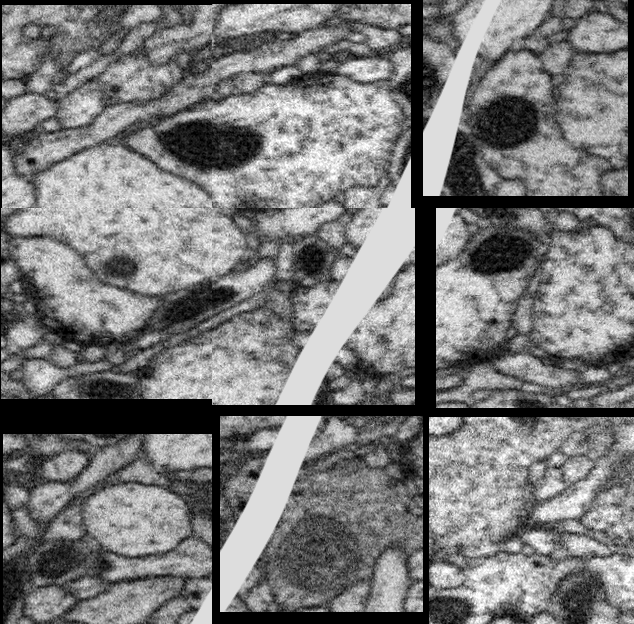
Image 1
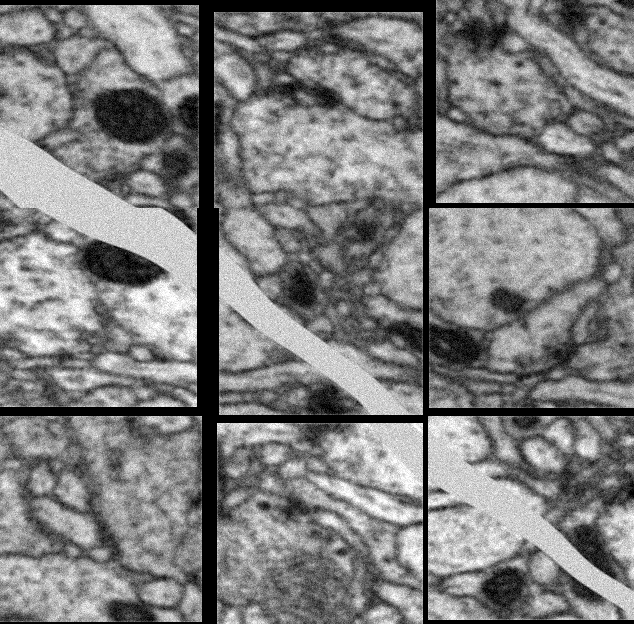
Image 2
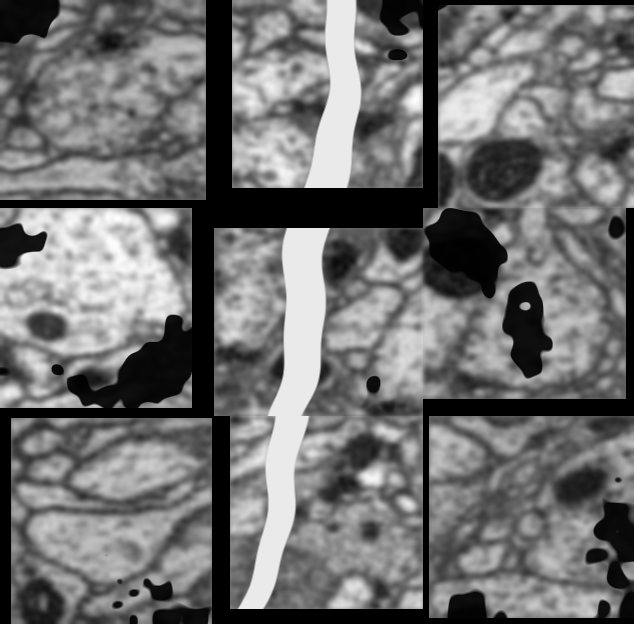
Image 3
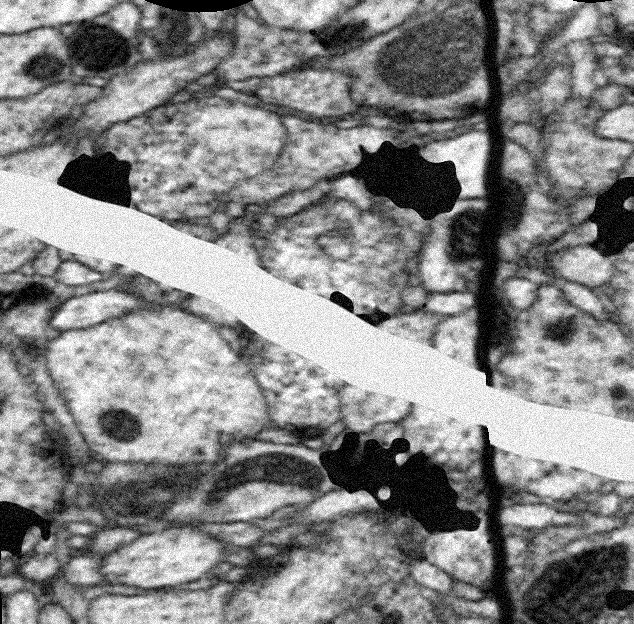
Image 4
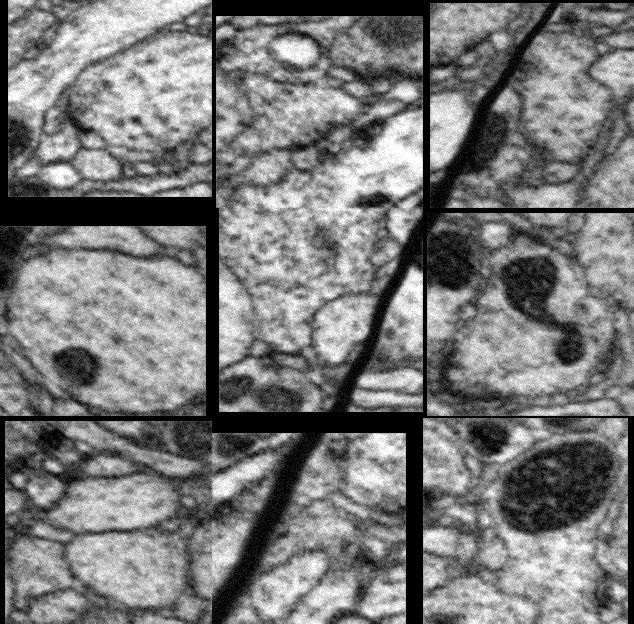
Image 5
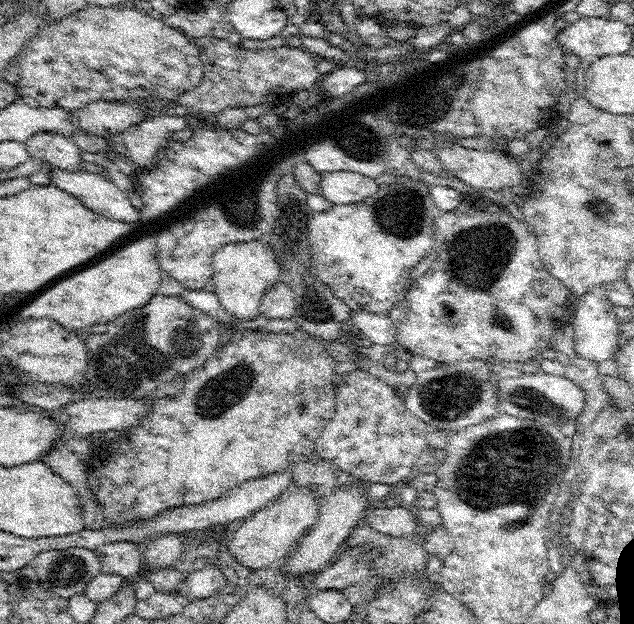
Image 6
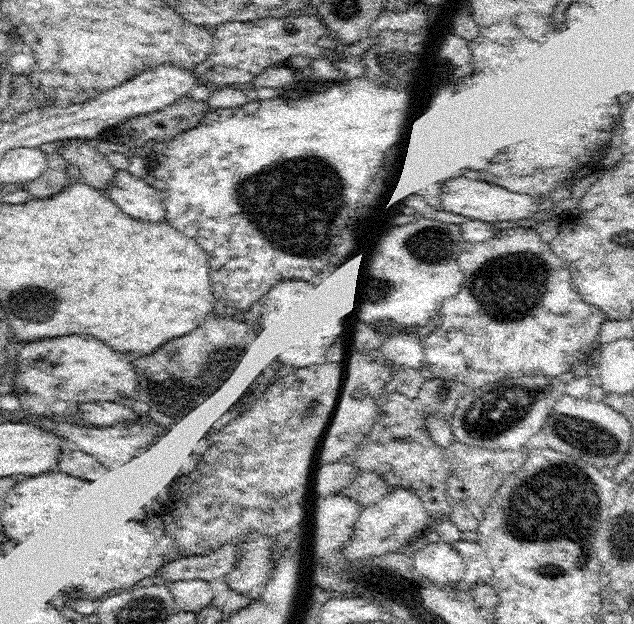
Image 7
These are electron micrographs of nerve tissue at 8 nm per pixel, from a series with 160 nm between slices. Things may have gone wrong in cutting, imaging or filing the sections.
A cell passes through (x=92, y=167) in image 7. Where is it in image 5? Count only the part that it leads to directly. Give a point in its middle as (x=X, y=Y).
(x=93, y=165)

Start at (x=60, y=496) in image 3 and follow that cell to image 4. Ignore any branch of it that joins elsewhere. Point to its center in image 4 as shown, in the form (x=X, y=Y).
(x=83, y=570)

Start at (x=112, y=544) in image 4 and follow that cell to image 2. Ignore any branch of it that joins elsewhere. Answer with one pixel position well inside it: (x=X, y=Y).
(x=536, y=452)

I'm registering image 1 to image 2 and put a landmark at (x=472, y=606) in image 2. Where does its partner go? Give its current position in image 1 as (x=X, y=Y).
(x=125, y=588)

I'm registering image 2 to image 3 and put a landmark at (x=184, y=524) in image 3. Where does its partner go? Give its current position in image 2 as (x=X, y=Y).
(x=377, y=528)

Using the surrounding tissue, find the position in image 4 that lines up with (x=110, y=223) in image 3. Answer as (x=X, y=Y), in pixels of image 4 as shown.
(x=184, y=329)

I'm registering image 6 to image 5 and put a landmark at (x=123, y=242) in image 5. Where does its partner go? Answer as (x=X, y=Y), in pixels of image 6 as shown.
(x=78, y=187)

